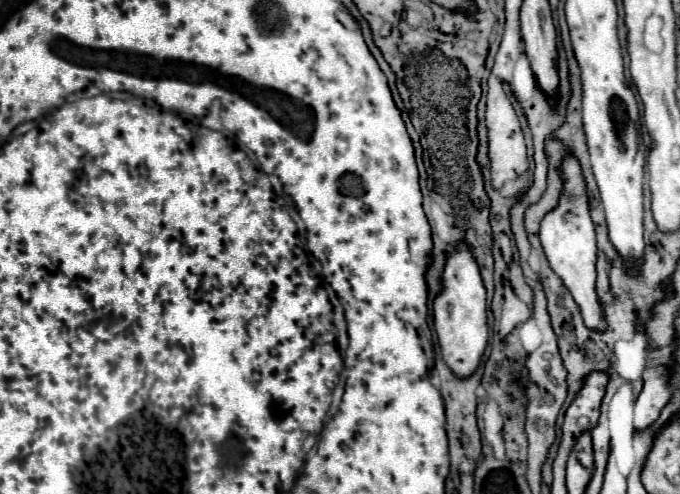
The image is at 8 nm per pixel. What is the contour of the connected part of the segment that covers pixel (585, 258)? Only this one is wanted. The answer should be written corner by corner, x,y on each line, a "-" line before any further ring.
566,157
562,163
564,171
564,193
560,197
560,203
556,209
552,209
544,219
540,227
540,241
546,253
546,259
552,267
552,271
560,277
560,281
570,289
574,301
580,307
584,325
594,331
606,331
606,319
602,305
596,295
596,233
594,223
590,219
588,211
588,199
586,199
586,183
582,177
582,169
576,161
576,157

